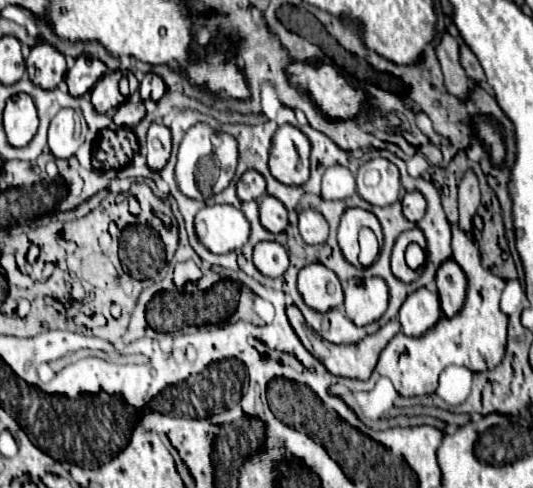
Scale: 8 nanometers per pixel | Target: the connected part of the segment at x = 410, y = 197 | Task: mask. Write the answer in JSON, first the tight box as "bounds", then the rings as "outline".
{"bounds":[401,190,425,222],"outline":[[[417,190],[405,192],[401,202],[403,202],[403,214],[407,216],[407,220],[419,222],[425,216],[425,198],[421,192],[417,192]]]}

